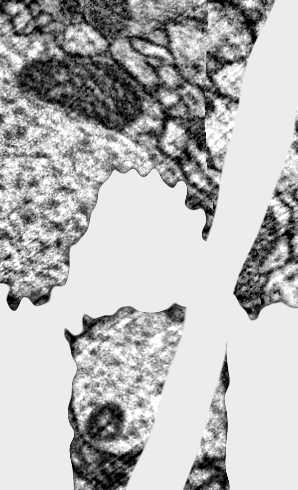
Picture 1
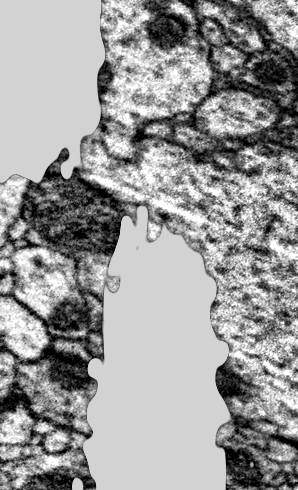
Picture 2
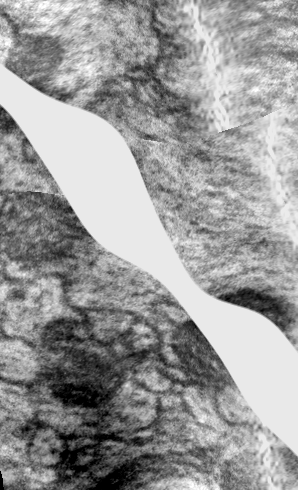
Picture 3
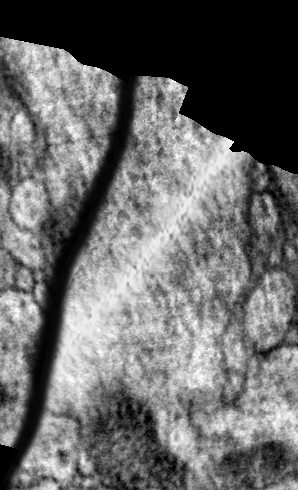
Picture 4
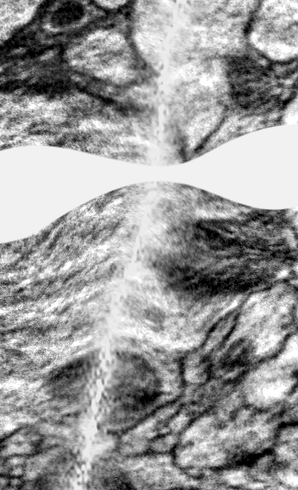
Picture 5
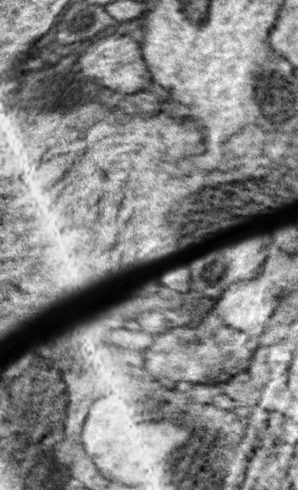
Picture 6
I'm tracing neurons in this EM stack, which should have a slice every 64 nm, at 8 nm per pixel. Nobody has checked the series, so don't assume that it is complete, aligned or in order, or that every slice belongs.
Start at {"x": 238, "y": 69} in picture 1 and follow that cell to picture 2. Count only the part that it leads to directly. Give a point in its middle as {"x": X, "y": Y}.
{"x": 23, "y": 334}

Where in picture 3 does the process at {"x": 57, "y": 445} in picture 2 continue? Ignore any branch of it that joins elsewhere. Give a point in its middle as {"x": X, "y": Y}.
{"x": 84, "y": 457}

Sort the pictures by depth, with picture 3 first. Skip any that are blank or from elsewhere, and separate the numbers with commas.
3, 4, 2, 5, 6, 1

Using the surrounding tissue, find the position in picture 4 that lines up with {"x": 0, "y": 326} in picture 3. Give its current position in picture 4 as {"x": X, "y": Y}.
{"x": 28, "y": 472}

